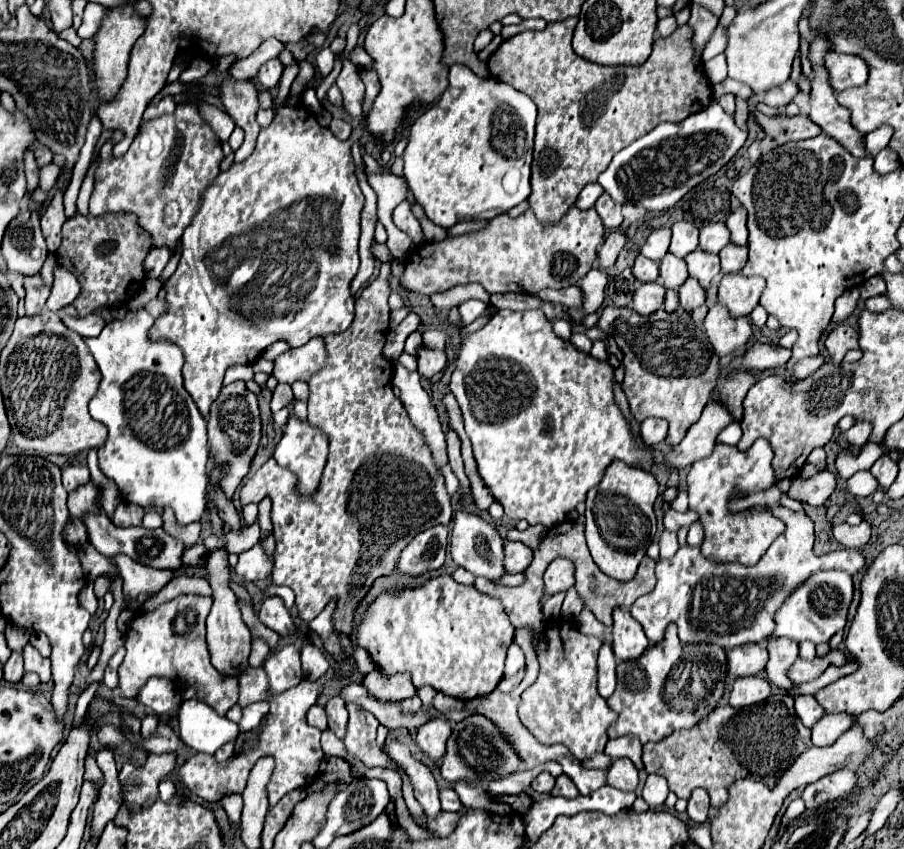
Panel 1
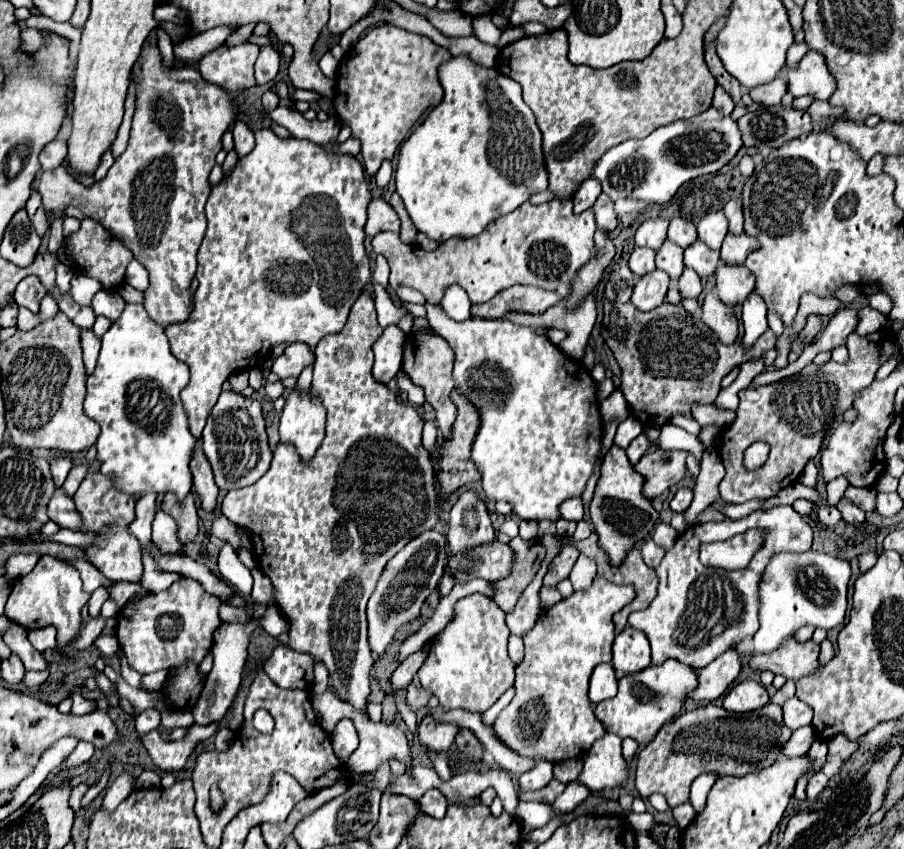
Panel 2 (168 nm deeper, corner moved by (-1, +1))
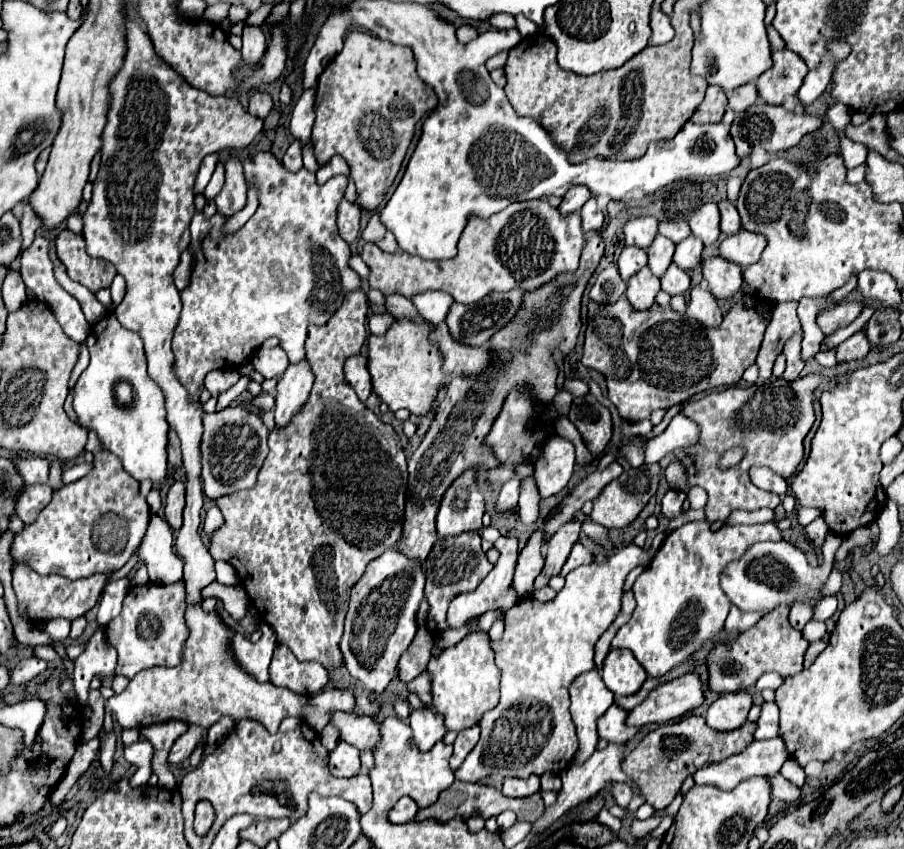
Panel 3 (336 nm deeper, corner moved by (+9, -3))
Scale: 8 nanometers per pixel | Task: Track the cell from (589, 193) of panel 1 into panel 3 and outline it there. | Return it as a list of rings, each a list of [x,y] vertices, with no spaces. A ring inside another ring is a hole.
[[[576,186],[576,188],[570,188],[566,194],[564,194],[564,200],[560,204],[560,212],[562,214],[572,214],[572,212],[578,212],[584,202],[590,198],[590,190],[584,188],[584,186]]]

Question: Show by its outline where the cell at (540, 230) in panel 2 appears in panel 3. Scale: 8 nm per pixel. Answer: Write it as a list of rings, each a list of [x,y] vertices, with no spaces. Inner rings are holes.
[[[528,200],[514,202],[486,220],[472,216],[460,238],[456,258],[408,258],[408,254],[400,252],[382,252],[376,244],[364,244],[360,256],[370,268],[370,288],[384,294],[402,294],[412,298],[416,292],[444,290],[460,304],[474,304],[494,290],[506,292],[516,286],[522,290],[534,290],[556,278],[560,272],[574,272],[578,268],[582,246],[584,232],[580,226],[580,214],[562,216],[558,208],[548,204],[548,200]],[[506,266],[512,266],[512,272]]]

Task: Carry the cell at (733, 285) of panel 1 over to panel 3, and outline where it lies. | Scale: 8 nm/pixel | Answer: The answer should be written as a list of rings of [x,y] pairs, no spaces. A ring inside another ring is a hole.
[[[712,256],[702,262],[702,276],[714,298],[732,298],[742,286],[742,270],[738,264]]]

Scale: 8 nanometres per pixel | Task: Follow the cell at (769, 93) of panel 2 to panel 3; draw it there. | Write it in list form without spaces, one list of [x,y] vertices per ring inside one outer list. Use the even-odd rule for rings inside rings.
[[[744,84],[732,92],[728,92],[728,106],[734,110],[734,112],[744,112],[748,106],[752,106],[758,98],[758,92],[756,92],[756,86],[754,84]]]

